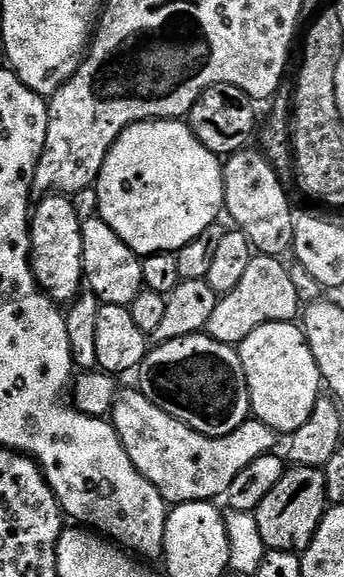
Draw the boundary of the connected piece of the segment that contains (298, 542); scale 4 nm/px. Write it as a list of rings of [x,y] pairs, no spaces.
[[[291,465],[280,484],[260,500],[253,516],[260,528],[260,540],[264,540],[267,550],[301,555],[312,544],[327,509],[325,469]]]

